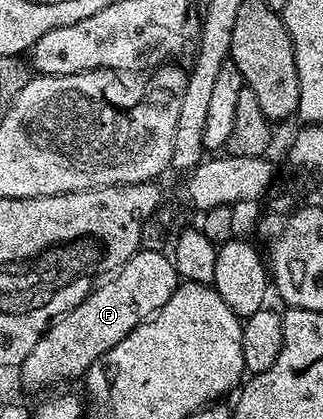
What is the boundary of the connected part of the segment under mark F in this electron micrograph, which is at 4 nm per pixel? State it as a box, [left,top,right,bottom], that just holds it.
[20,248,180,385]

